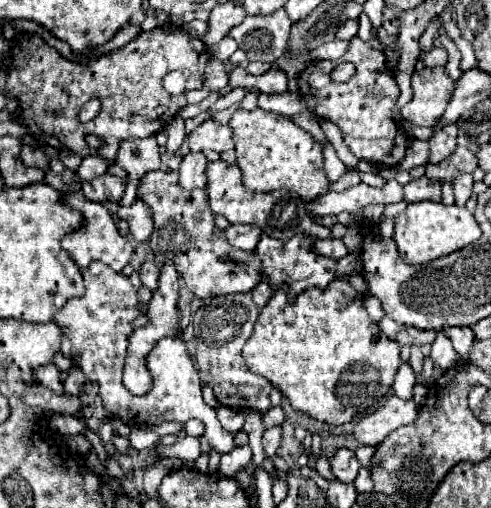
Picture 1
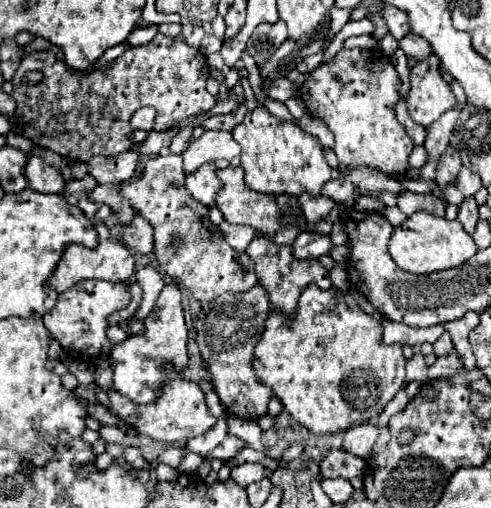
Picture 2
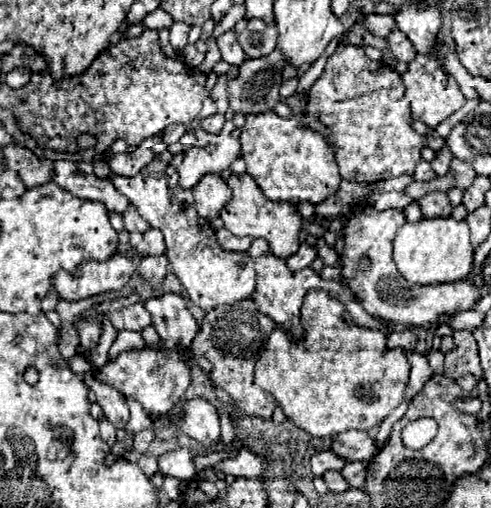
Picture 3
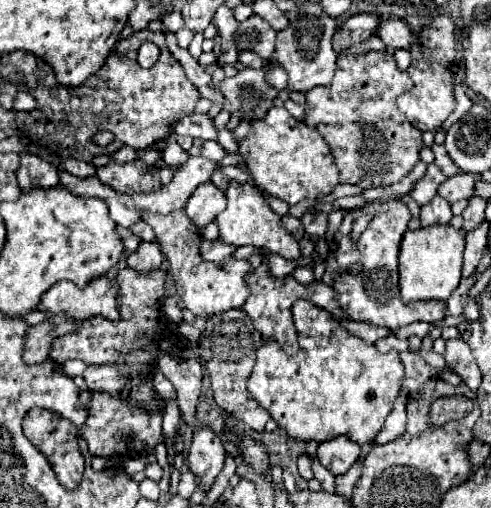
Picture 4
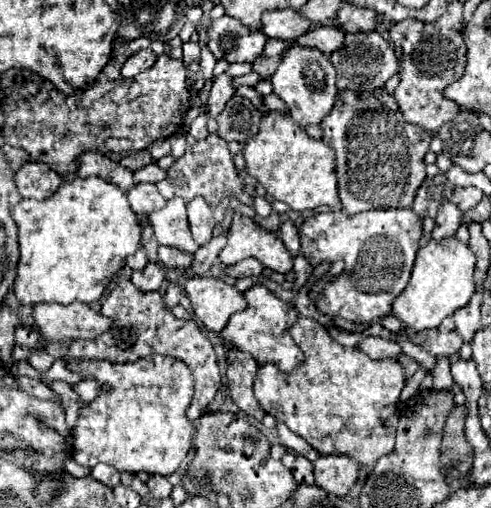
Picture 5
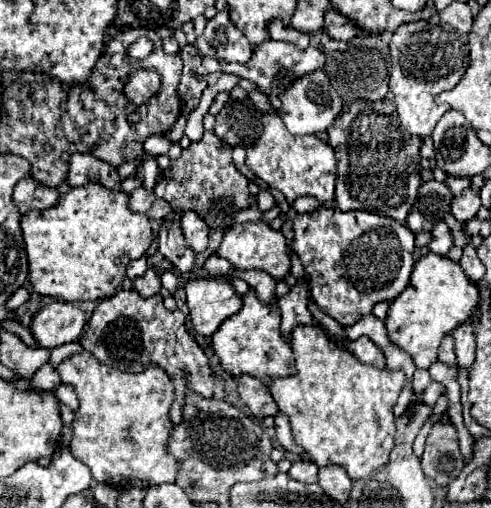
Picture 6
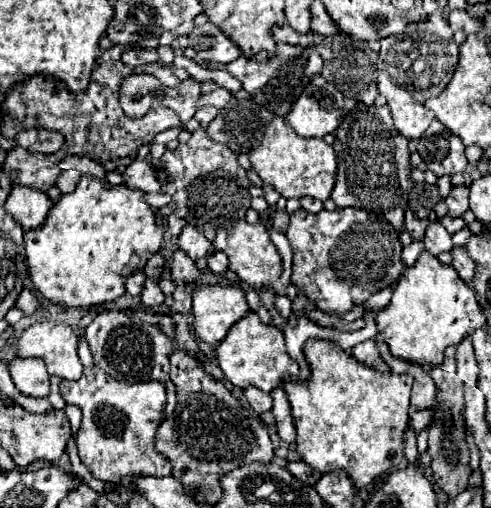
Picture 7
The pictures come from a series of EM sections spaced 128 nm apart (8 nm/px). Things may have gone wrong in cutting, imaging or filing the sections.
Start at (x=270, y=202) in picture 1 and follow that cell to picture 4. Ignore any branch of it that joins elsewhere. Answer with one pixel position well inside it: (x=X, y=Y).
(x=248, y=220)

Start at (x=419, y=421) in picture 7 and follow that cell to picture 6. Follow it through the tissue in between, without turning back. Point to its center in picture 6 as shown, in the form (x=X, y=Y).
(x=431, y=395)

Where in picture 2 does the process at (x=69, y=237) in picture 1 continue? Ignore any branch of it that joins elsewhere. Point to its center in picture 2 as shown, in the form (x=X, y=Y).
(x=110, y=262)

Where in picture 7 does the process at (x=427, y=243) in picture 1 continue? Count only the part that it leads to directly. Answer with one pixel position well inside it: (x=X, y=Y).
(x=434, y=307)

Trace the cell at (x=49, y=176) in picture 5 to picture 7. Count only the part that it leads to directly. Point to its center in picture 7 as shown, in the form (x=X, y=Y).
(x=29, y=207)

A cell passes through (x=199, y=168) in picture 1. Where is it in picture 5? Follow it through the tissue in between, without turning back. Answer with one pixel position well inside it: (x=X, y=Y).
(x=201, y=218)

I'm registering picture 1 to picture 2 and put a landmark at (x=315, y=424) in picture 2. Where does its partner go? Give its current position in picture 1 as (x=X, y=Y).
(x=314, y=423)

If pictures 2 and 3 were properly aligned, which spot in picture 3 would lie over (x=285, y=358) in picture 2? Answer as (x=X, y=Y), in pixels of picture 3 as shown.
(x=287, y=358)

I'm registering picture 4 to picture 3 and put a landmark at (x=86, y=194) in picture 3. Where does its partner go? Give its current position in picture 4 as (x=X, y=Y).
(x=81, y=195)

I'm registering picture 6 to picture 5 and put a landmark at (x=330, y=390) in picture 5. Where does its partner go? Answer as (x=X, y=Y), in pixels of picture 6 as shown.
(x=331, y=392)

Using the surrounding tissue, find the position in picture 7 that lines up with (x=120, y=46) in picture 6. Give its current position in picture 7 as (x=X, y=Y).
(x=118, y=53)

